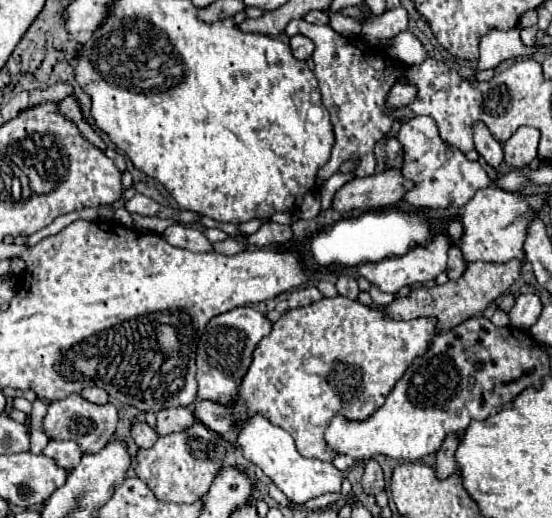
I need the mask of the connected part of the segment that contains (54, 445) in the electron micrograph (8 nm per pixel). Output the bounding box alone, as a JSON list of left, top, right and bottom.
[44,440,82,468]

